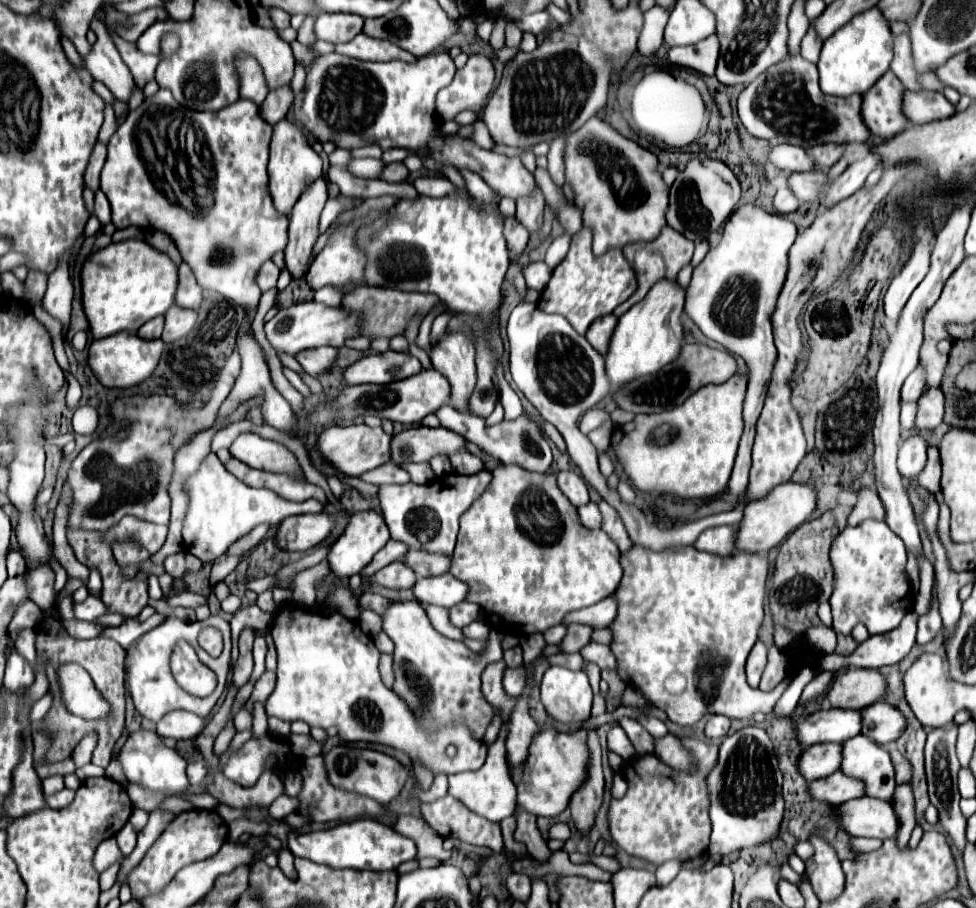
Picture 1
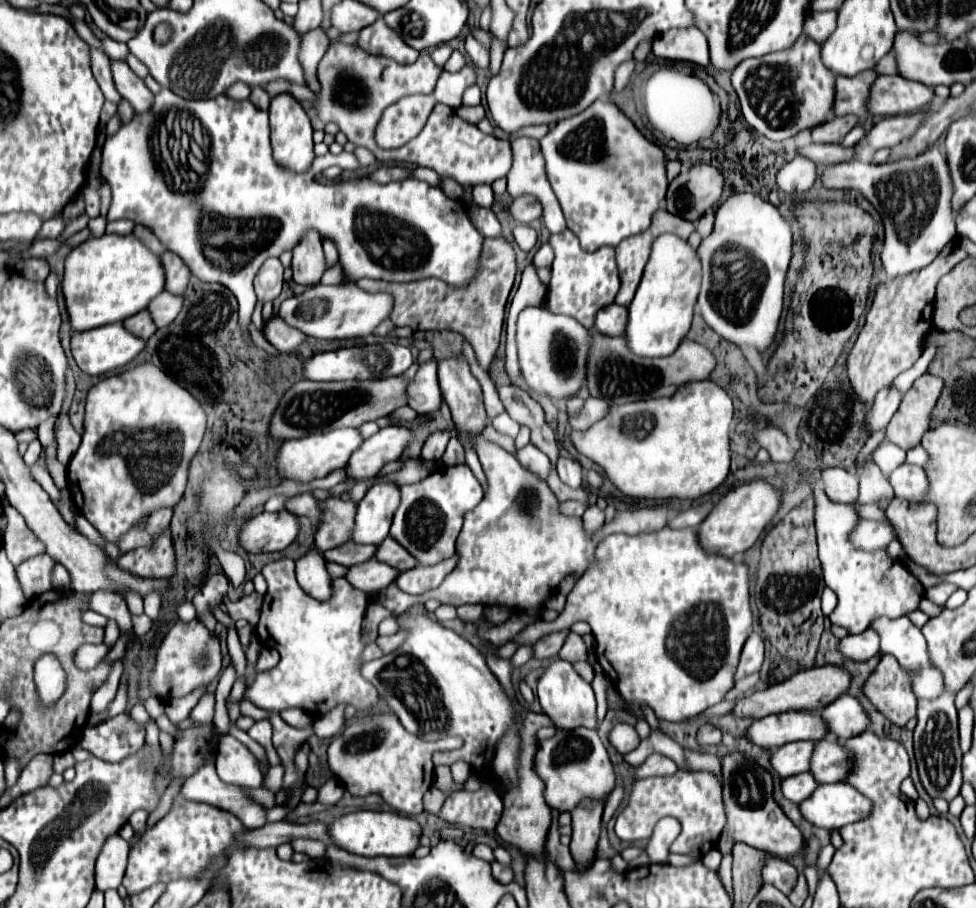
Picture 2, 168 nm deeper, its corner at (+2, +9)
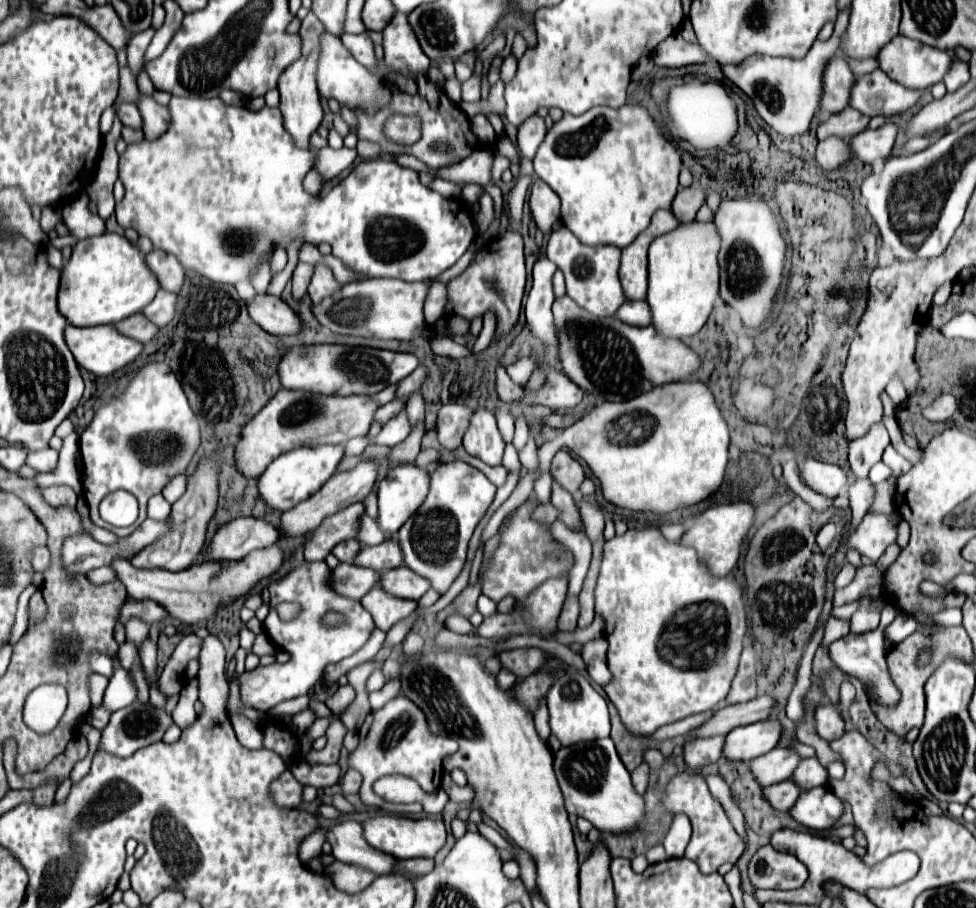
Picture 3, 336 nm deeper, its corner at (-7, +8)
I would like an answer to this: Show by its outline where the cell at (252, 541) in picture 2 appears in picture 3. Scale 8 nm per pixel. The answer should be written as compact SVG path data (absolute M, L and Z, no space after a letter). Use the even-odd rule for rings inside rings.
M236 518L220 524L202 554L206 560L242 560L256 548L268 548L280 532L262 518Z

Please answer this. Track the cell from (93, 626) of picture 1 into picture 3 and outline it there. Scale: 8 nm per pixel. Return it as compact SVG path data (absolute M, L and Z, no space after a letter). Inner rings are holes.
M118 656L112 658L114 660L114 676L110 678L110 684L104 692L104 706L110 708L112 712L132 704L136 700L136 688L132 684L132 680L128 678L128 672L120 666Z

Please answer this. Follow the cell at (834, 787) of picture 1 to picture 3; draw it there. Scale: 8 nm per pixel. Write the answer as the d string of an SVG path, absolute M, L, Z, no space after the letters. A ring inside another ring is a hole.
M784 780L780 784L772 784L768 788L764 788L764 798L766 802L780 812L788 812L792 808L792 804L796 802L800 794L800 788L796 784L792 784L792 780Z

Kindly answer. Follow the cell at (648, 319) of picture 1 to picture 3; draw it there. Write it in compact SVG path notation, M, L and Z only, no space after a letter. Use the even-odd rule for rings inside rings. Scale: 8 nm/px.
M692 220L656 238L648 250L648 304L656 330L666 338L694 336L708 320L720 290L720 234L714 222Z

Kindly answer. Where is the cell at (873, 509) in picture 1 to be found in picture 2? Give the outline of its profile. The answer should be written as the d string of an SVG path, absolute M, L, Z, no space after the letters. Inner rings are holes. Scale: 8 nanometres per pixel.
M841 467L825 469L821 479L827 489L827 497L835 503L855 503L859 495L859 475Z

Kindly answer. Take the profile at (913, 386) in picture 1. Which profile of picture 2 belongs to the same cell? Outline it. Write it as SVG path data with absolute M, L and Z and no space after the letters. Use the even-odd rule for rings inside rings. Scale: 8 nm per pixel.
M887 385L877 393L875 403L867 415L867 427L871 433L887 427L887 423L891 421L891 417L895 415L895 411L901 405L901 399L903 399L903 393L895 389L893 385Z

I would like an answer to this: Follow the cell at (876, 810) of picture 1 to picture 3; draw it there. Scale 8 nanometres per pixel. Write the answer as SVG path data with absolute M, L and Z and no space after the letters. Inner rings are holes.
M826 786L800 792L800 800L790 808L790 816L806 828L824 830L830 828L842 814L842 800Z

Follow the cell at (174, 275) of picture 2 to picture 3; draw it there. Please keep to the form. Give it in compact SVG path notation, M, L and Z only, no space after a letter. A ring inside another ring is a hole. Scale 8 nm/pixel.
M152 250L144 256L144 260L148 268L152 268L152 274L160 280L160 288L168 292L180 292L184 282L184 268L174 256L160 250Z

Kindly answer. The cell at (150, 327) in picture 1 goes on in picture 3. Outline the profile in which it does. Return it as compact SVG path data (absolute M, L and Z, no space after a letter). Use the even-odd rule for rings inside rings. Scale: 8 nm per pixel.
M132 314L132 316L124 318L124 320L120 320L116 324L116 330L122 332L124 336L132 336L134 340L140 340L142 344L146 344L146 342L150 342L154 338L154 334L158 332L158 326L152 324L142 314Z

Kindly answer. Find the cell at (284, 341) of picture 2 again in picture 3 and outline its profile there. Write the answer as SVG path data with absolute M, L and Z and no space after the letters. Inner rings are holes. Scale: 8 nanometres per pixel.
M268 292L256 294L248 304L248 312L256 324L274 336L290 336L302 330L298 314L282 298Z

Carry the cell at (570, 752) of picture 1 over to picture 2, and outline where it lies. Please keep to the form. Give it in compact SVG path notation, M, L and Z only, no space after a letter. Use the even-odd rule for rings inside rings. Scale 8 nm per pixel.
M569 729L557 731L551 739L545 739L537 745L535 753L535 773L545 783L545 801L551 809L571 811L581 799L605 799L615 787L615 773L609 761L609 755L593 729Z

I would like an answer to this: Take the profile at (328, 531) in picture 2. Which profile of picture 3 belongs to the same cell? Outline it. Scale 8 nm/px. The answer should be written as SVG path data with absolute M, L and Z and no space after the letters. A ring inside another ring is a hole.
M364 516L364 520L362 520L364 524L362 524L362 532L360 532L360 536L358 536L358 540L362 542L362 544L382 544L384 542L384 532L380 530L380 526L370 518L370 516Z

